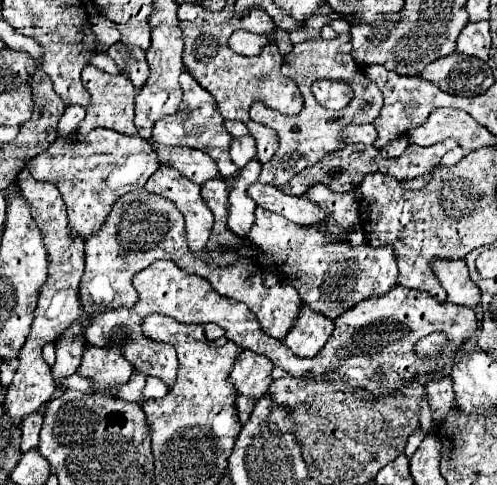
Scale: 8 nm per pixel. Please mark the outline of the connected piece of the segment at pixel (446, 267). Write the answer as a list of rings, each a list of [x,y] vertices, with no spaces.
[[[433,259],[431,269],[447,291],[447,301],[475,307],[481,299],[479,287],[469,279],[469,271],[463,259]]]

